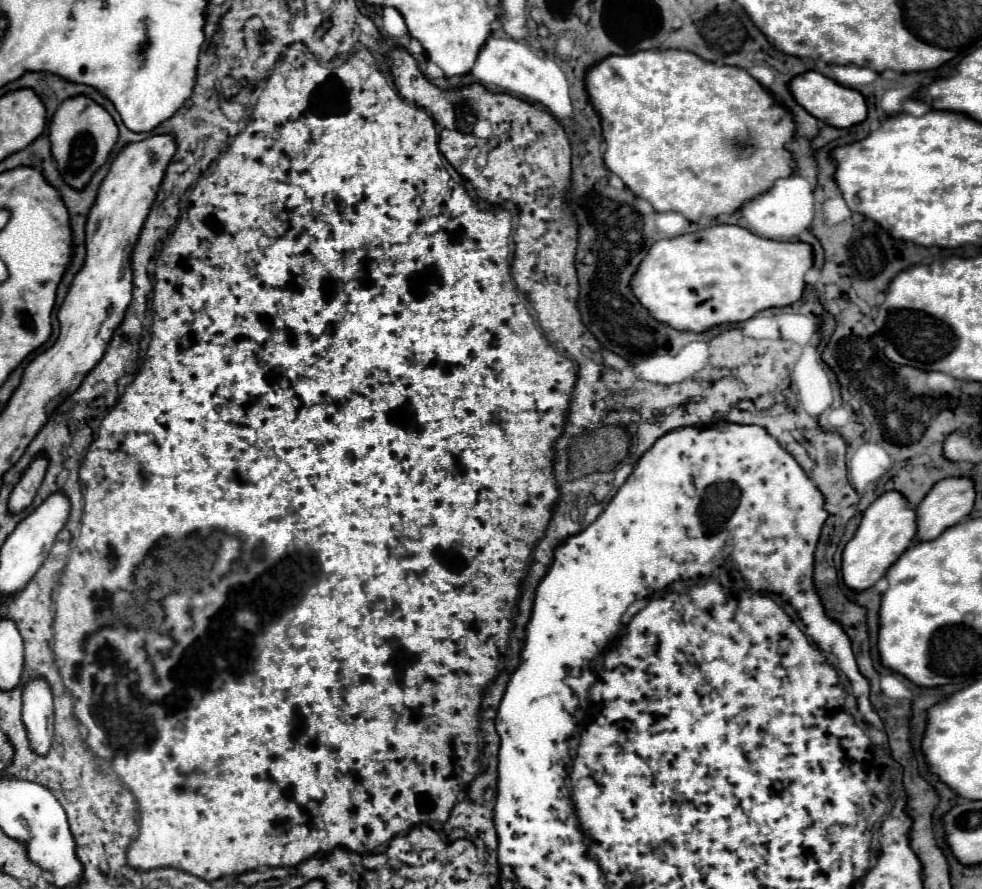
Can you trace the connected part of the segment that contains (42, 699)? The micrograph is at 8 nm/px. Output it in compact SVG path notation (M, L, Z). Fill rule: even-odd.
M33 679L23 689L23 725L33 753L47 755L53 745L53 695L43 679Z

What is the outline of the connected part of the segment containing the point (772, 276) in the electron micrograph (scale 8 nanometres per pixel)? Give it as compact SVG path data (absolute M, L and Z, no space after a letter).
M713 225L695 233L685 233L673 239L661 239L655 249L649 249L649 261L641 261L633 273L629 287L649 315L677 331L705 333L723 323L739 323L769 307L787 307L803 297L805 273L813 265L813 253L807 243L775 241L757 237L739 225Z

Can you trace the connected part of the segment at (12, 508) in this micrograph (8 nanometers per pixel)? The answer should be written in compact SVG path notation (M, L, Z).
M37 457L25 471L25 475L21 477L21 481L15 485L11 497L9 497L9 513L21 513L23 509L27 509L43 481L47 469L47 461L43 457Z

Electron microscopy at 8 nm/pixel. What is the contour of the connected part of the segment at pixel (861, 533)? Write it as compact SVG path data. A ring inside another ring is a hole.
M883 493L863 513L853 539L847 541L843 549L841 573L845 587L855 593L873 587L883 577L883 573L899 559L899 555L911 545L911 537L915 537L915 511L907 509L907 499L901 493Z

